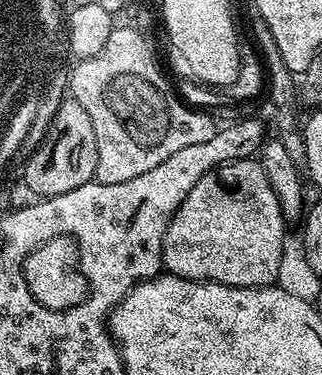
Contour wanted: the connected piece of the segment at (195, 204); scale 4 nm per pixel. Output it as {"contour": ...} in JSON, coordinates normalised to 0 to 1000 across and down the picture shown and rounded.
{"contour":[[[792,421],[693,432],[599,491],[599,512],[575,523],[531,579],[506,643],[506,707],[553,741],[593,741],[606,752],[671,752],[702,763],[851,763],[873,701],[876,640],[894,613],[860,512],[848,512],[814,440]]]}

